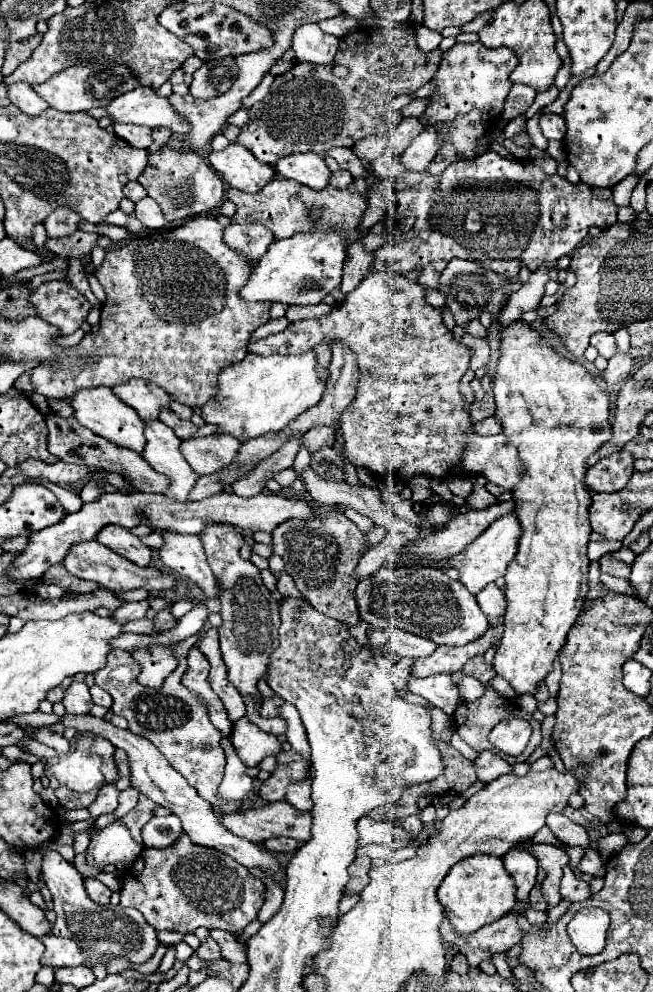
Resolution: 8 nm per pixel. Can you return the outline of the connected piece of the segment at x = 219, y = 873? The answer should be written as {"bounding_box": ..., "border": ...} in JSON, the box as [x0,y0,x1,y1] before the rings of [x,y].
{"bounding_box":[120,834,264,934],"border":[[[182,834],[170,848],[154,850],[146,848],[140,858],[134,862],[132,870],[124,876],[124,888],[120,890],[120,906],[136,908],[142,912],[144,920],[156,930],[176,930],[176,932],[194,932],[198,926],[206,930],[218,928],[232,934],[242,934],[248,922],[252,922],[264,904],[264,884],[250,876],[248,870],[232,860],[226,854],[220,854],[212,848],[202,848],[190,842],[186,834]]]}

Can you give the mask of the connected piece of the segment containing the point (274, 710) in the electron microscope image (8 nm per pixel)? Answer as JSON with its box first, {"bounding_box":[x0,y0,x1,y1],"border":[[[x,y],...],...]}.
{"bounding_box":[264,694,280,718],"border":[[[274,694],[274,696],[270,696],[270,698],[266,698],[264,700],[264,718],[272,718],[272,716],[276,716],[278,714],[278,706],[280,706],[280,698]]]}

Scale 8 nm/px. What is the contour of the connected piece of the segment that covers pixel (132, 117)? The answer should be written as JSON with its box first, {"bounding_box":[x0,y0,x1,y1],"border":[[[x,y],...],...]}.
{"bounding_box":[108,86,188,134],"border":[[[138,86],[108,104],[108,112],[116,122],[160,128],[166,126],[174,134],[188,132],[188,120],[184,120],[170,104],[168,98],[158,96],[154,88]]]}

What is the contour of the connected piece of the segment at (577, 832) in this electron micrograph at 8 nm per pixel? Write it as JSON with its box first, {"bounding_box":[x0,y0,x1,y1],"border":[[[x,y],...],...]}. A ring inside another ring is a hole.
{"bounding_box":[546,814,590,848],"border":[[[550,814],[546,824],[548,824],[548,828],[554,832],[554,836],[560,842],[566,842],[570,846],[584,846],[584,848],[588,848],[588,844],[590,844],[588,832],[582,826],[574,824],[564,814]]]}

